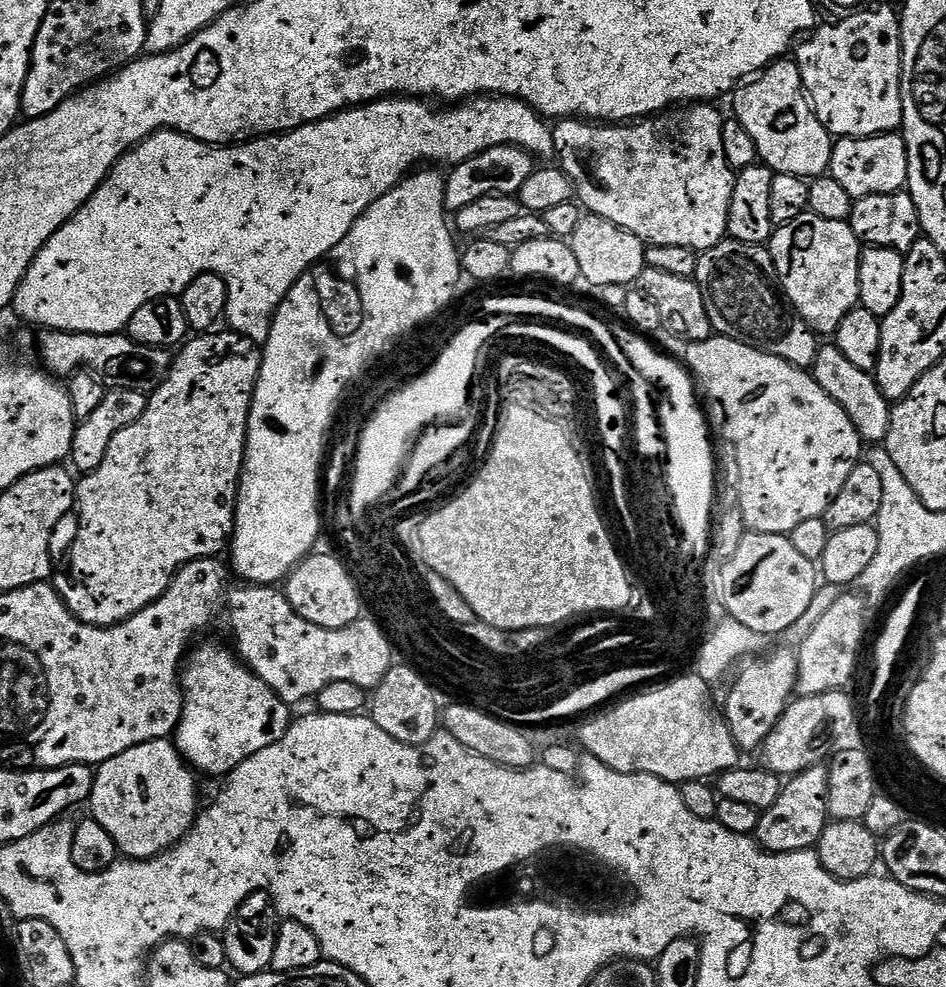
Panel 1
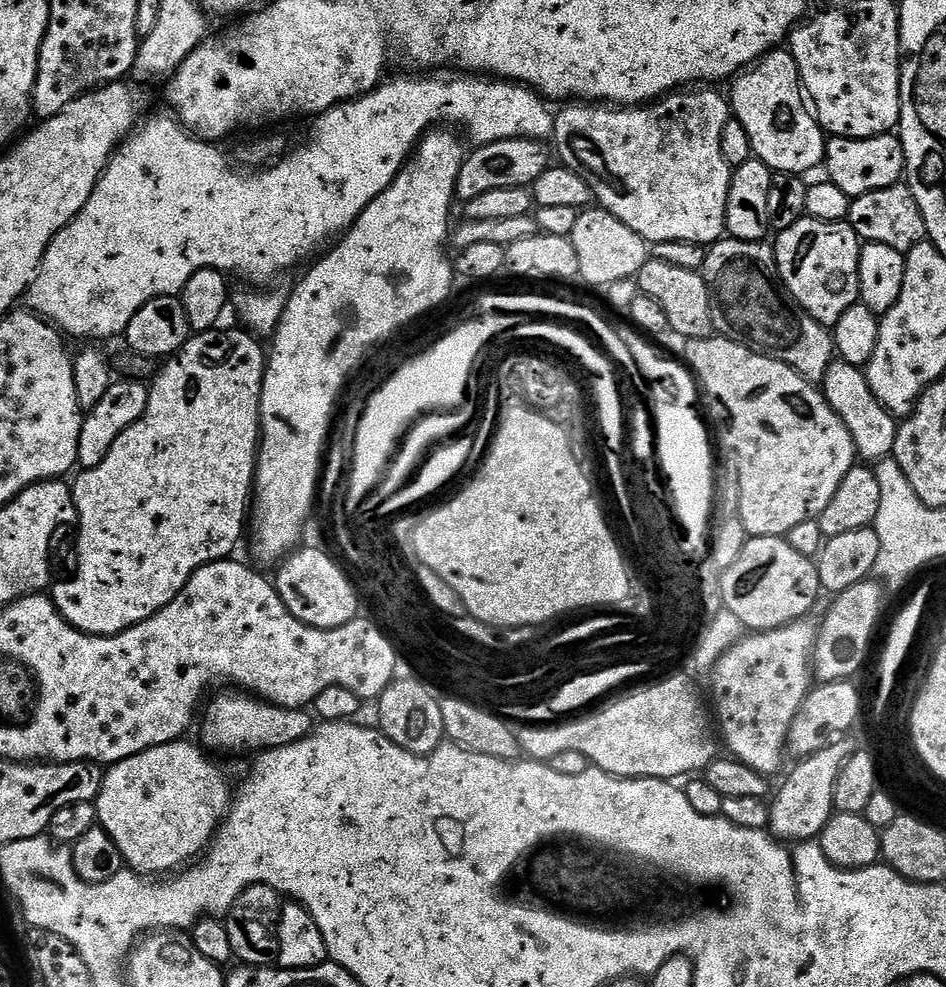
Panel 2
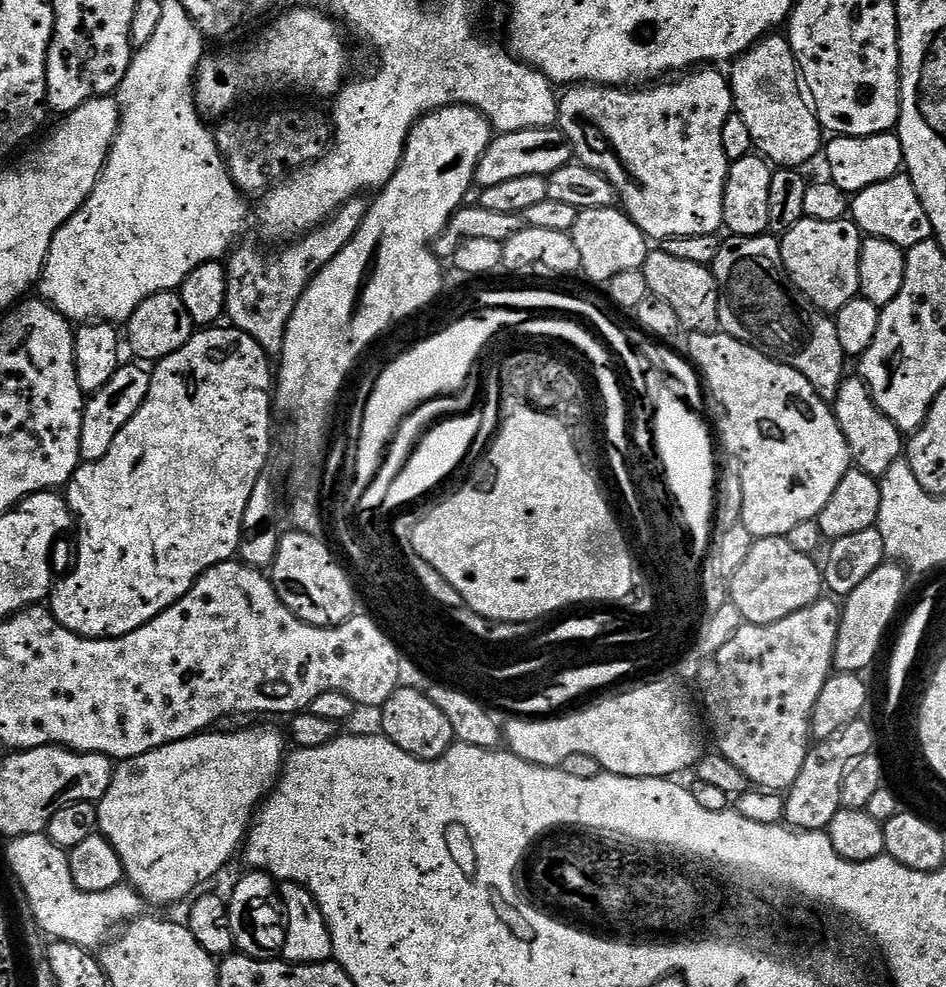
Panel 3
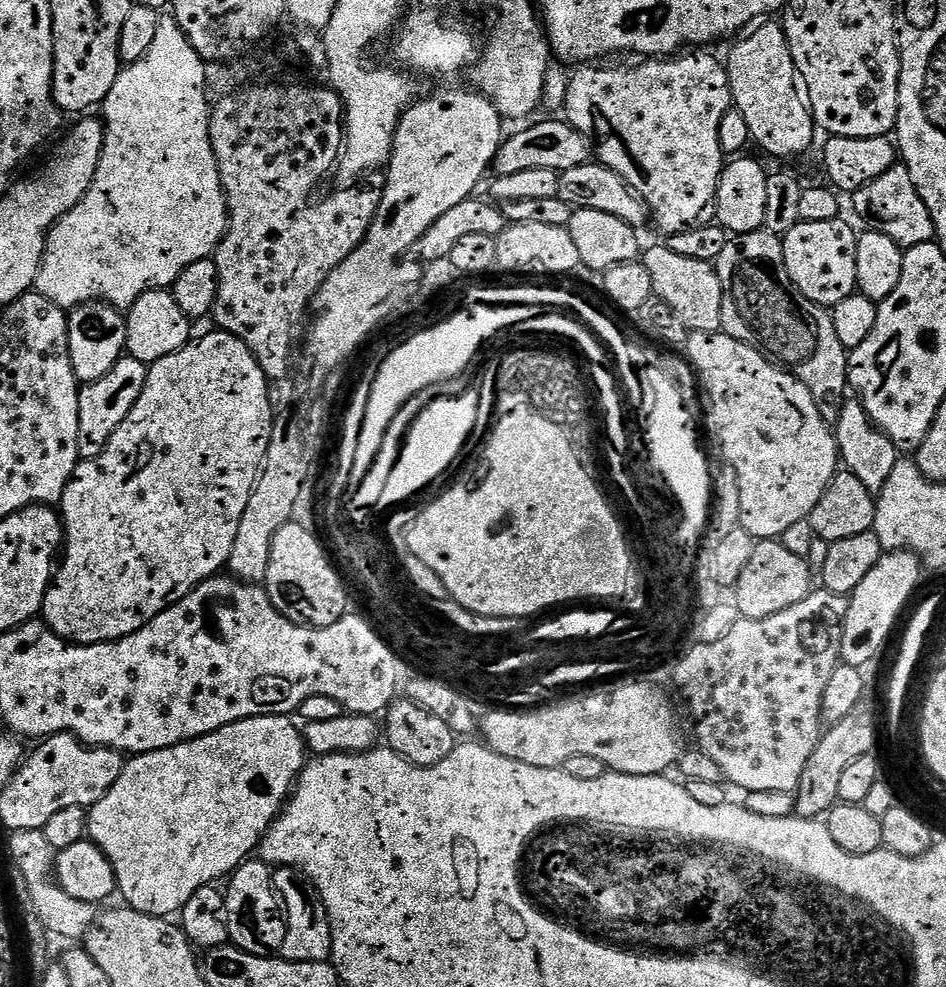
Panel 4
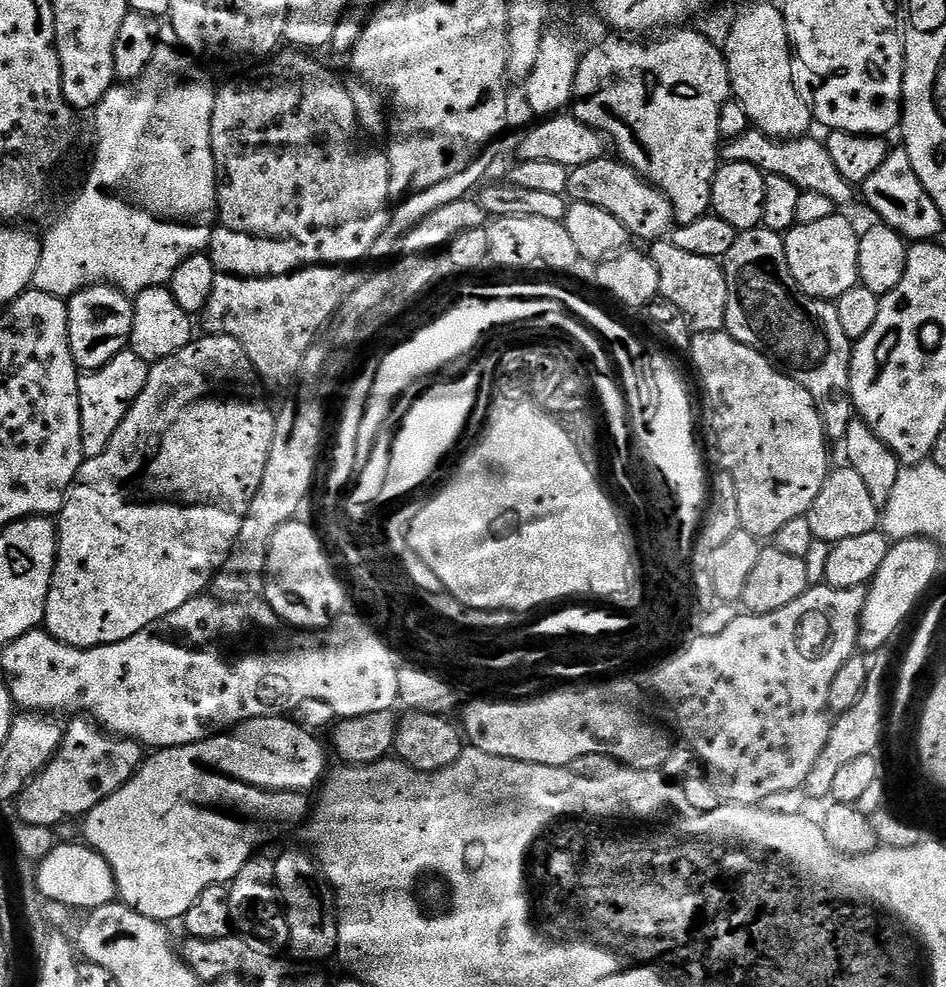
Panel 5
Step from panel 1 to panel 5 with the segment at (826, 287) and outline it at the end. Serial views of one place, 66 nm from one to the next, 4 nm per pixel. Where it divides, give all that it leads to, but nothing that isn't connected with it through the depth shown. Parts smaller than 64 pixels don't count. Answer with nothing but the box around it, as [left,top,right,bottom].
[783,214,860,302]

